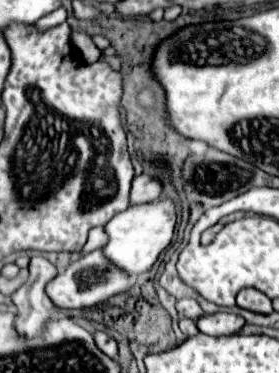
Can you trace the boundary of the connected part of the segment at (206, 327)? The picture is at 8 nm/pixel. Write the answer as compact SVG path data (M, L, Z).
M215 312L215 314L205 314L201 320L197 320L197 328L203 334L209 336L231 336L239 332L239 328L245 324L245 320L239 314L231 312Z

